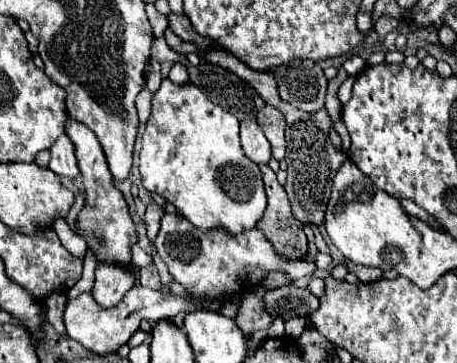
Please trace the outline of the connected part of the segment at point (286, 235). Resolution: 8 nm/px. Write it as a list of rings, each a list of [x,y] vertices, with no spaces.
[[[263,164],[259,166],[263,172],[265,192],[269,198],[269,206],[257,228],[265,234],[265,238],[273,244],[275,252],[291,262],[303,260],[307,256],[307,238],[303,232],[303,224],[293,218],[289,198],[283,186],[277,182],[275,172]]]

